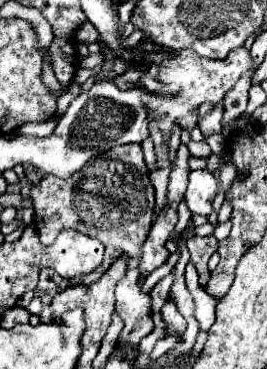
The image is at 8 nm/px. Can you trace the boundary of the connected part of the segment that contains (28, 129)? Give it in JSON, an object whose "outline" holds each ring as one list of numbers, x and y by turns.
{"outline":[[50,120,44,123,28,122,18,128,18,135,33,135,37,137,45,137,50,135,57,124,57,121]]}

